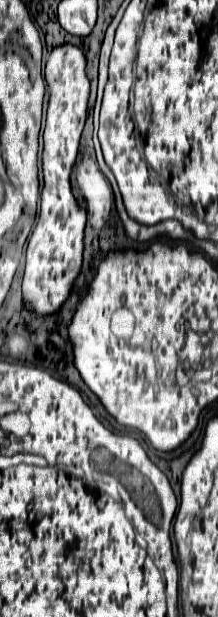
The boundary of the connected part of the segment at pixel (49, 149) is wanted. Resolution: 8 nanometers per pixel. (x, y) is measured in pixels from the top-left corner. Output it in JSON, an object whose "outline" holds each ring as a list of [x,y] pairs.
{"outline":[[[70,43],[56,47],[48,57],[44,77],[50,93],[46,109],[46,127],[44,127],[44,151],[42,151],[44,189],[40,193],[42,201],[40,217],[26,249],[26,271],[22,281],[22,293],[26,305],[32,311],[56,313],[68,299],[72,283],[80,273],[84,251],[82,239],[84,239],[86,213],[74,199],[70,187],[70,173],[78,155],[90,93],[84,53]]]}

